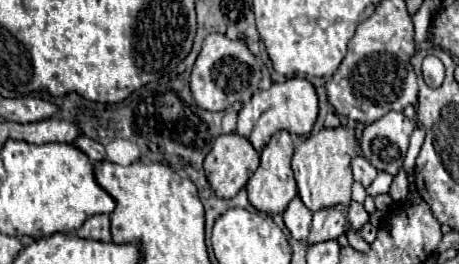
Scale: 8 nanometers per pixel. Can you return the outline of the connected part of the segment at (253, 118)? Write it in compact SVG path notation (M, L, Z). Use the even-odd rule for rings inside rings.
M291 78L285 82L273 82L267 90L253 94L253 98L247 104L243 104L237 118L237 134L245 136L257 150L261 150L279 130L287 130L299 136L309 136L317 120L317 112L319 112L319 100L315 86L309 80Z

